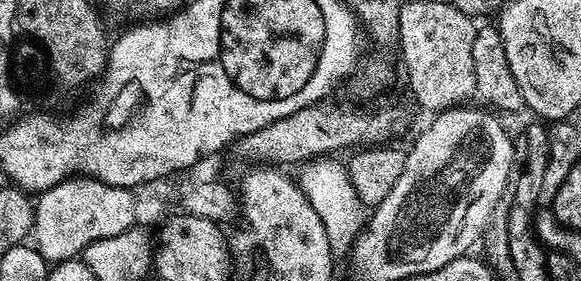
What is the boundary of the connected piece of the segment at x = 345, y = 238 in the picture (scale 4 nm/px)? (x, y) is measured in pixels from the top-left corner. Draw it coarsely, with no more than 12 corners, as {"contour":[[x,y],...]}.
{"contour":[[314,160],[297,177],[335,259],[349,255],[368,208],[345,165]]}

